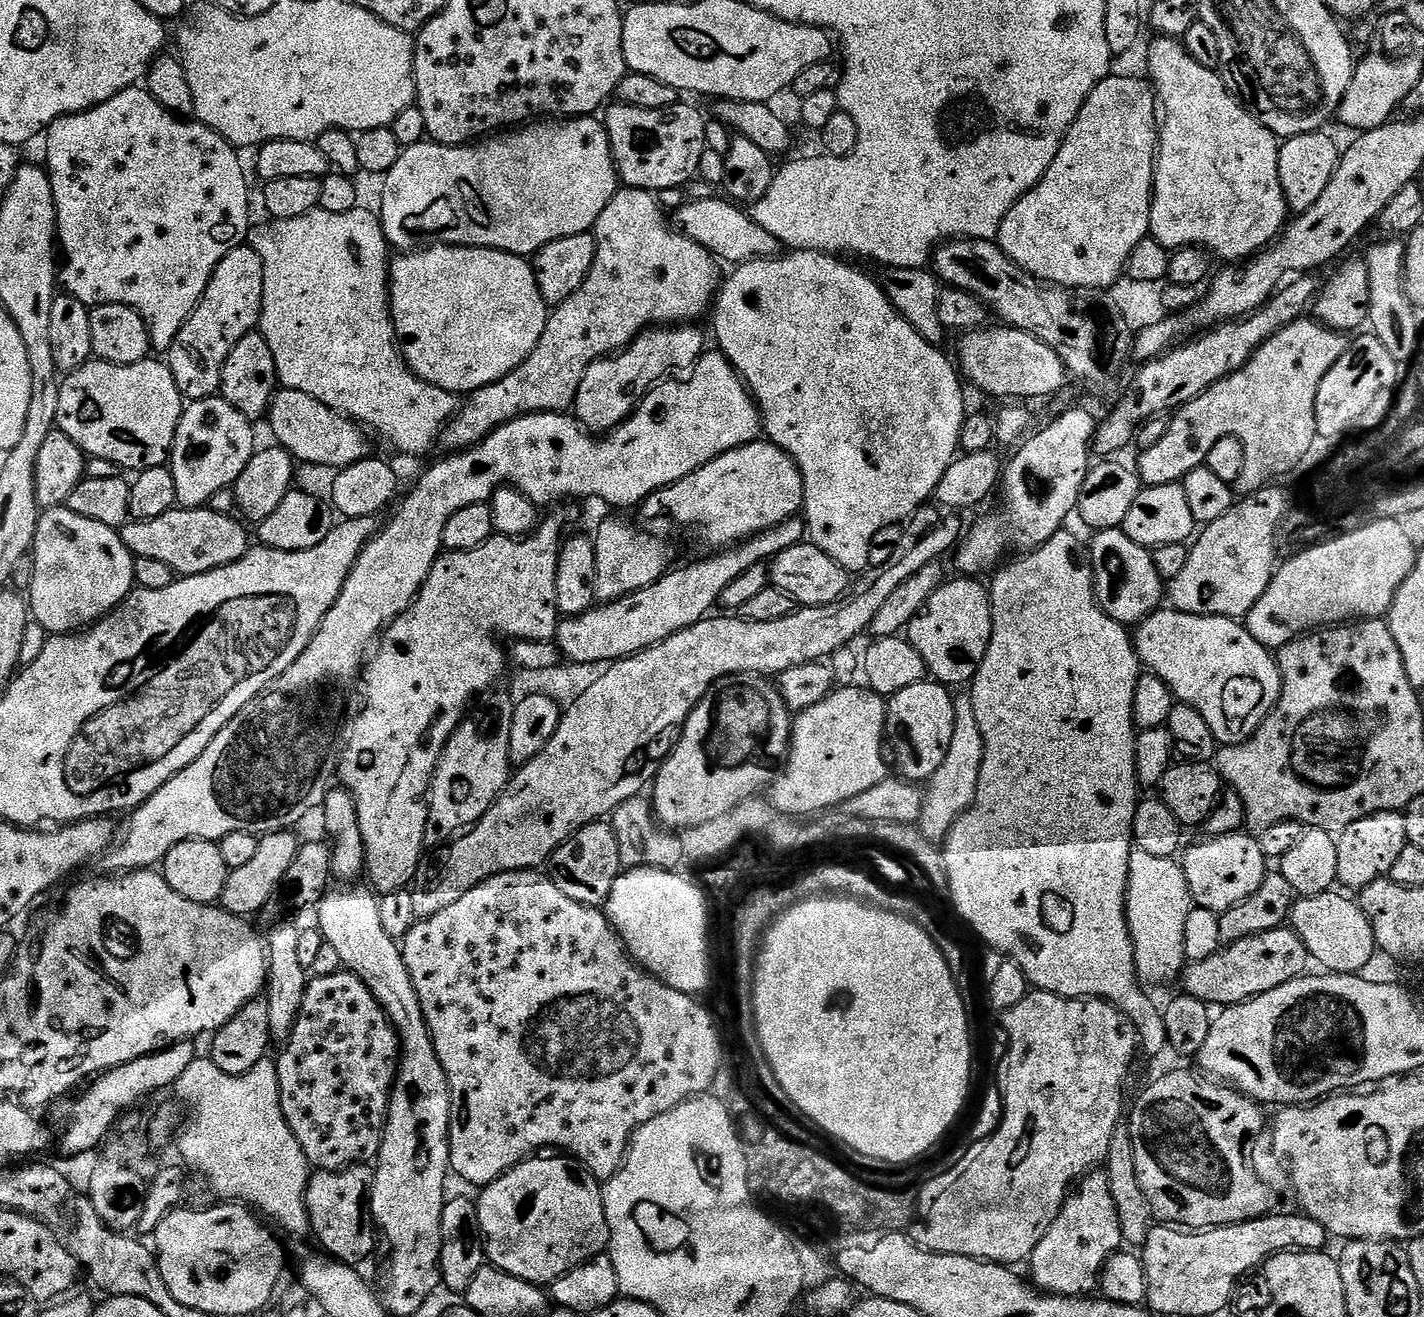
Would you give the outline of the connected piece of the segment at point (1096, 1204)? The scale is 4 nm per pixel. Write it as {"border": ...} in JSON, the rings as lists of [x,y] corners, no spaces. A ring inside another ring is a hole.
{"border":[[[1093,1170],[1064,1197],[1058,1218],[1054,1218],[1054,1226],[1050,1226],[1046,1238],[1042,1238],[1033,1250],[1031,1283],[1039,1291],[1054,1296],[1087,1297],[1097,1291],[1104,1263],[1115,1252],[1121,1251],[1123,1244],[1118,1206],[1114,1206],[1114,1194],[1110,1194],[1107,1171]]]}

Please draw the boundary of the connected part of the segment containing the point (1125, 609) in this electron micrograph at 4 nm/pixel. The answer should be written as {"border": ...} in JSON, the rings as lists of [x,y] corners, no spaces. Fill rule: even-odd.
{"border":[[[1123,527],[1101,528],[1095,533],[1090,548],[1092,585],[1100,609],[1114,622],[1135,626],[1161,607],[1166,581],[1158,574],[1152,553],[1125,534]]]}

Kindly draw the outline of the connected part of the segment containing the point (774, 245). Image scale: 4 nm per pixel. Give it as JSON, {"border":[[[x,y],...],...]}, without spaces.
{"border":[[[727,198],[692,200],[677,210],[676,220],[675,223],[682,229],[686,238],[698,242],[698,246],[711,252],[717,261],[724,263],[725,260],[726,263],[732,264],[731,266],[775,257],[782,248],[774,234],[766,234],[766,230],[762,230],[762,226],[758,226],[743,207],[737,206]]]}

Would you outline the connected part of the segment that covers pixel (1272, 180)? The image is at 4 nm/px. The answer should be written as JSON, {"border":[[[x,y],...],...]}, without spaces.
{"border":[[[1156,38],[1148,48],[1148,73],[1147,79],[1150,81],[1162,109],[1162,123],[1158,128],[1158,155],[1156,158],[1156,176],[1152,179],[1152,213],[1150,214],[1151,239],[1157,240],[1163,248],[1169,250],[1179,250],[1181,248],[1203,248],[1209,253],[1216,252],[1215,259],[1220,262],[1244,262],[1249,258],[1265,251],[1283,233],[1286,221],[1290,216],[1290,209],[1280,181],[1280,171],[1278,170],[1278,158],[1280,157],[1281,141],[1269,128],[1264,128],[1262,122],[1258,122],[1248,113],[1248,109],[1240,103],[1239,99],[1230,91],[1224,83],[1219,71],[1198,66],[1194,58],[1184,49],[1183,43],[1176,38]]]}

